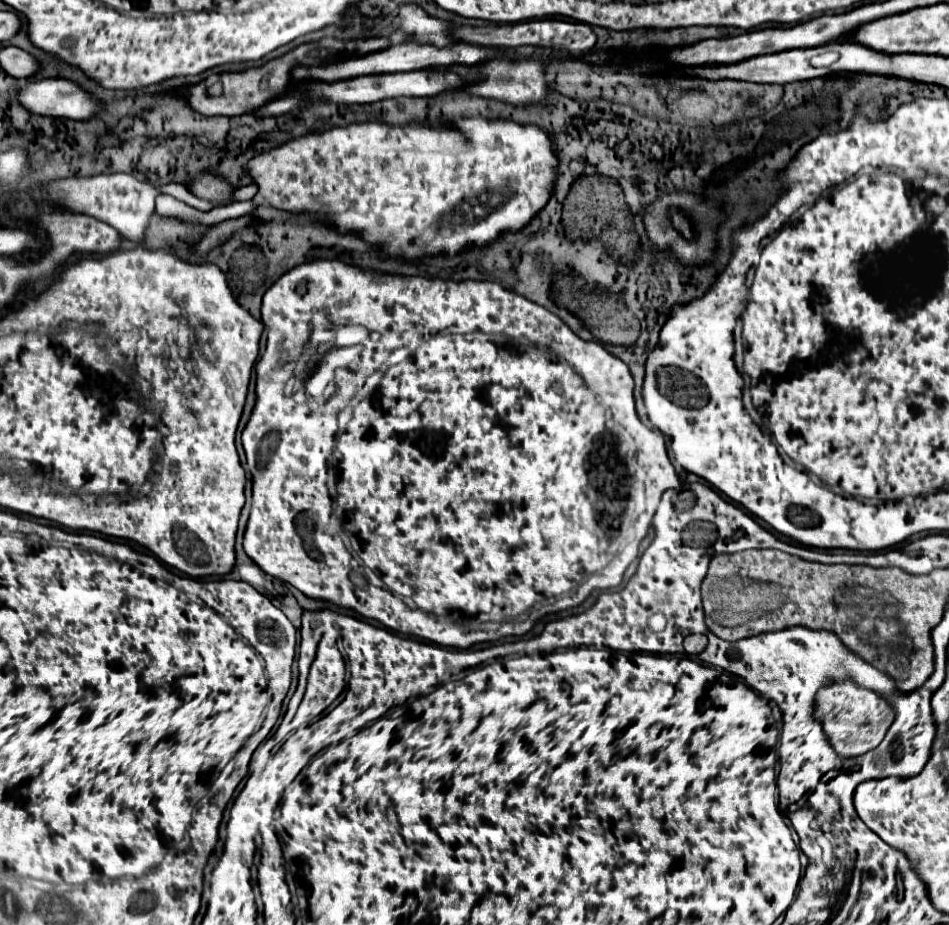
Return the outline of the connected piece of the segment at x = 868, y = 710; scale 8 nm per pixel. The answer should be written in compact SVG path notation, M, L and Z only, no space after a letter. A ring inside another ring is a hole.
M842 682L820 690L816 698L816 714L830 738L830 744L844 758L860 756L876 748L890 728L890 722L894 720L894 710L890 710L890 706L882 702L882 698L870 694L868 690L852 686L852 682Z

